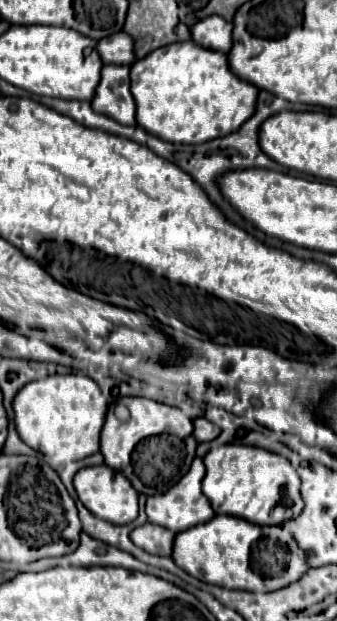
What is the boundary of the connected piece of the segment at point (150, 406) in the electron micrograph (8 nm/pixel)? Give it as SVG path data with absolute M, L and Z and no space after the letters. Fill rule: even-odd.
M123 397L121 403L129 409L131 417L129 421L119 421L113 413L115 405L109 407L109 413L105 417L105 425L103 425L103 431L101 431L101 453L105 457L105 463L111 467L111 469L117 469L117 471L125 471L129 469L129 463L131 463L131 451L133 447L145 439L145 437L151 437L151 435L161 435L161 433L169 433L169 435L177 435L177 437L189 437L193 433L193 423L191 419L177 407L171 407L171 405L165 405L165 403L157 403L157 401L151 401L151 399L143 399L143 397Z

